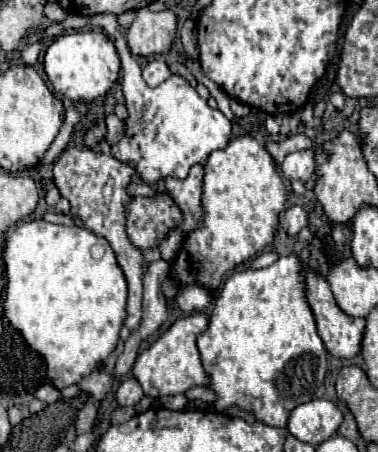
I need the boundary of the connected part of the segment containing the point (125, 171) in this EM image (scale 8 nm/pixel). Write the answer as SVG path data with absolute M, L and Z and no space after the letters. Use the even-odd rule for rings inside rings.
M65 148L63 154L59 156L59 160L53 164L53 178L55 178L55 186L59 188L61 196L69 200L71 204L71 214L81 218L83 226L105 238L115 256L117 256L117 264L125 274L127 280L127 288L129 288L129 296L127 296L127 318L125 318L125 326L129 330L139 326L141 320L141 280L143 280L143 266L145 262L155 262L159 260L159 250L135 250L125 234L125 202L127 202L127 184L131 182L133 176L133 168L115 160L113 156L107 156L103 152L95 152L91 148Z

